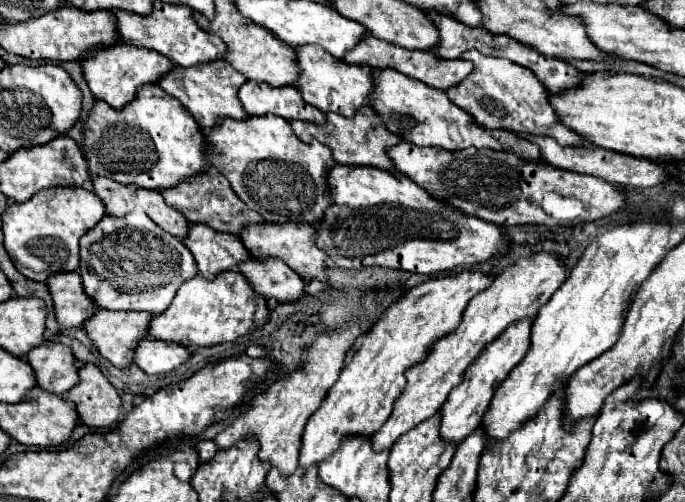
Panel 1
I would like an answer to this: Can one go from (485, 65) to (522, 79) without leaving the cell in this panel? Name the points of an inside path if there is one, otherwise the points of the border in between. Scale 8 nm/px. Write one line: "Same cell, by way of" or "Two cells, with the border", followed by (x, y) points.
Same cell, by way of (503, 75)

